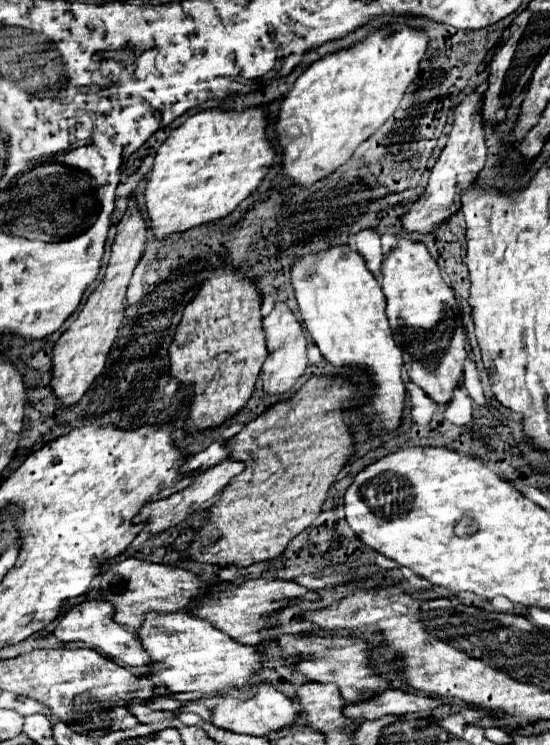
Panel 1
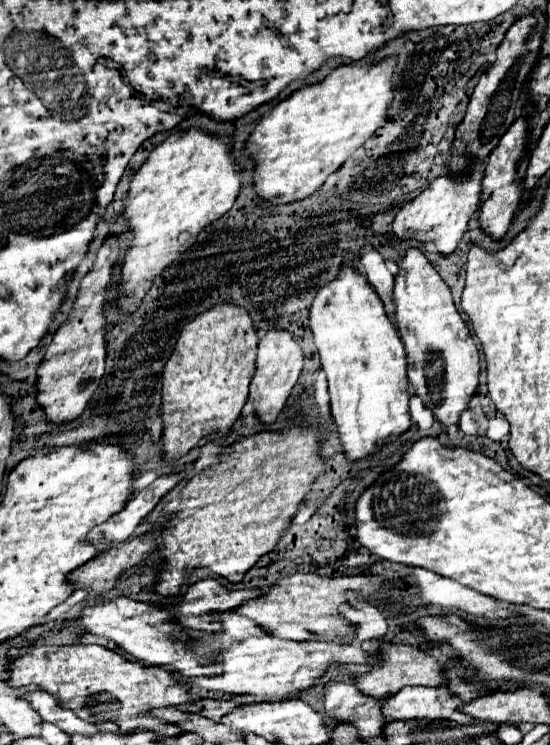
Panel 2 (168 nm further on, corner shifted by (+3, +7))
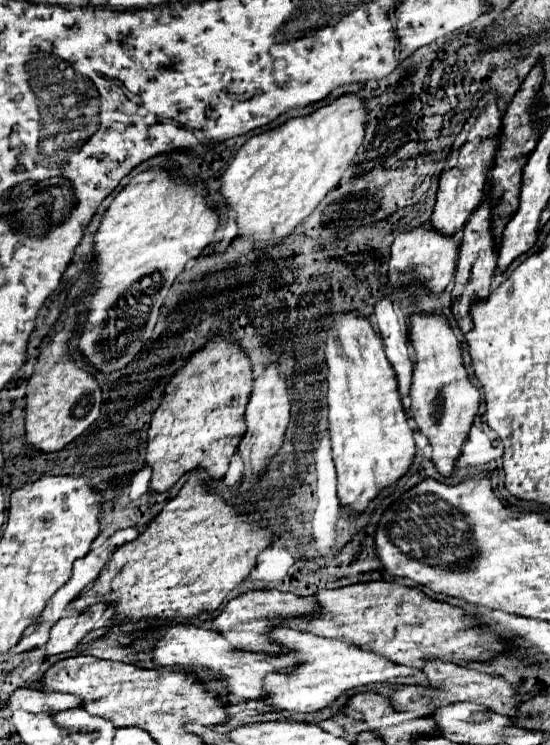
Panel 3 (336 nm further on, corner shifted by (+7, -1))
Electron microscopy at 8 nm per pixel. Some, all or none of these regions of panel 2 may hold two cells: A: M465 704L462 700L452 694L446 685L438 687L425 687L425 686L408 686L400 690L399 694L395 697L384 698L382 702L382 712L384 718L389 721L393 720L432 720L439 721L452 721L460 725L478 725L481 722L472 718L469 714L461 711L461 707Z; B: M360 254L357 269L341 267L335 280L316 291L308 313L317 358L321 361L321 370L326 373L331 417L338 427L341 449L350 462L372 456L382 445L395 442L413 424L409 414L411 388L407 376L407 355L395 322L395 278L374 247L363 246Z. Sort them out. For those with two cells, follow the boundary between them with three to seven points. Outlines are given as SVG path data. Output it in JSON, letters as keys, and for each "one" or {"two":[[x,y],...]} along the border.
{"A":"one","B":{"two":[[359,267],[359,270],[382,302],[387,317],[395,326]]}}

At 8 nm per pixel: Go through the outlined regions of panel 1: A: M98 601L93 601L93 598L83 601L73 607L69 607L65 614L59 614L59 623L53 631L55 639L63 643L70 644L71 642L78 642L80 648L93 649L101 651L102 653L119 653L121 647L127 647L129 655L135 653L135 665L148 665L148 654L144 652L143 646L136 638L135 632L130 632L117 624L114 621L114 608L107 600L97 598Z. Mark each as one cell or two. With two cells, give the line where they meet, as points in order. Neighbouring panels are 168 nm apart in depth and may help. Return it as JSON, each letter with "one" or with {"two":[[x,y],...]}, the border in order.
{"A":"one"}

